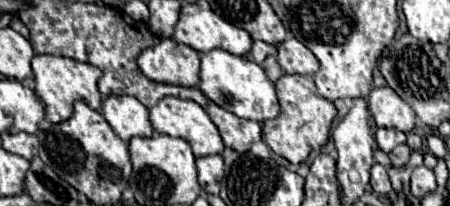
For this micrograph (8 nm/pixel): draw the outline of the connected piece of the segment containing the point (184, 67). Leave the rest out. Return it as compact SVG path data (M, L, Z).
M161 39L157 45L141 51L137 65L147 79L157 83L181 87L199 85L199 53L173 39Z

